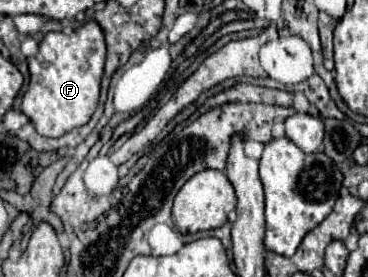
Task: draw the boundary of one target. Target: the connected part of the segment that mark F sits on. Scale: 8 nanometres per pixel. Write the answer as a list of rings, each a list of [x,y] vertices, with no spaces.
[[[95,21],[85,23],[73,33],[47,33],[39,43],[37,55],[27,59],[31,81],[23,95],[21,109],[37,127],[39,135],[61,137],[85,125],[97,103],[105,65],[105,39]]]

